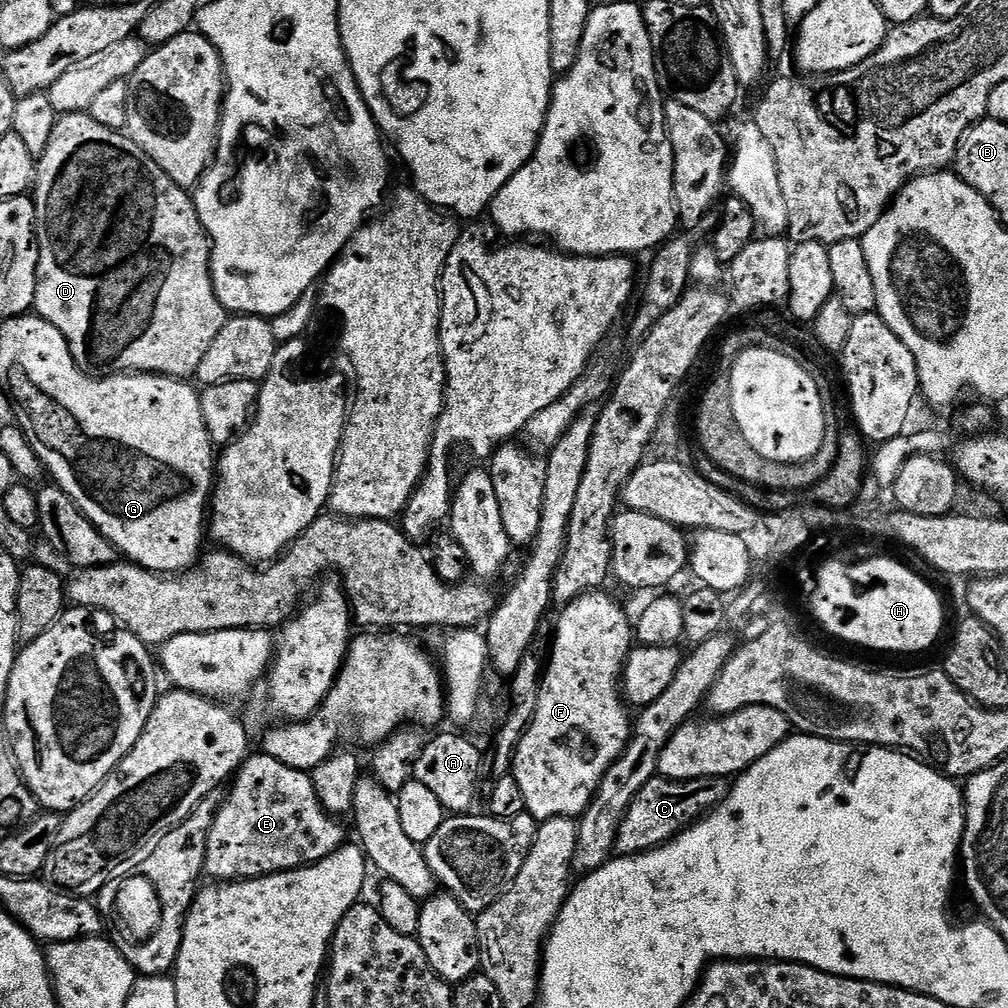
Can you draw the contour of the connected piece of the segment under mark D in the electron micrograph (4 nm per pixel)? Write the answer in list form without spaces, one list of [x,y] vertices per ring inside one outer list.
[[[83,111],[70,112],[57,119],[44,151],[38,156],[34,199],[40,238],[34,312],[46,322],[50,322],[50,326],[54,326],[58,334],[62,334],[62,338],[66,338],[66,346],[70,346],[70,354],[76,365],[86,373],[100,376],[159,374],[177,378],[195,377],[206,350],[210,350],[214,338],[218,338],[218,330],[222,330],[230,316],[224,311],[222,302],[218,302],[212,289],[212,241],[198,218],[193,197],[179,184],[174,183],[159,166],[141,155],[130,143],[127,135],[121,134],[115,128],[102,126],[102,122],[94,122],[94,118],[89,116],[87,111]]]

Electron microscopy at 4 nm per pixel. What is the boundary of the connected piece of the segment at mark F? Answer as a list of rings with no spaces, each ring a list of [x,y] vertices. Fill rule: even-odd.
[[[604,590],[587,592],[581,596],[576,596],[570,603],[563,605],[559,609],[560,617],[556,620],[556,637],[553,638],[552,644],[550,640],[550,651],[546,656],[546,667],[540,682],[536,713],[532,720],[529,721],[527,730],[524,731],[516,746],[516,754],[512,757],[512,771],[510,775],[516,779],[518,786],[522,789],[525,809],[538,822],[549,820],[555,816],[570,816],[573,818],[583,816],[584,811],[588,808],[588,803],[595,796],[596,788],[599,786],[601,778],[606,774],[606,770],[610,770],[610,766],[623,754],[624,748],[628,744],[630,716],[628,720],[627,710],[629,711],[629,709],[622,699],[622,677],[624,674],[624,663],[628,661],[628,653],[634,647],[634,624],[630,616],[628,620],[627,614],[620,609],[619,602],[611,600],[606,593],[607,591]]]

